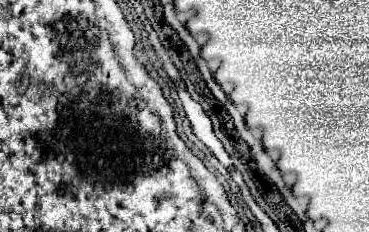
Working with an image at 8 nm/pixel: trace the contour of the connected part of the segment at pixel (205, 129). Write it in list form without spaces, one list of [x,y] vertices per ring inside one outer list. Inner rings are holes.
[[[179,83],[178,95],[180,100],[183,101],[185,114],[191,124],[193,133],[215,154],[215,157],[226,169],[232,171],[234,166],[231,162],[231,158],[225,151],[222,143],[215,136],[211,118],[207,116],[201,105],[193,100],[183,87],[182,83]]]

